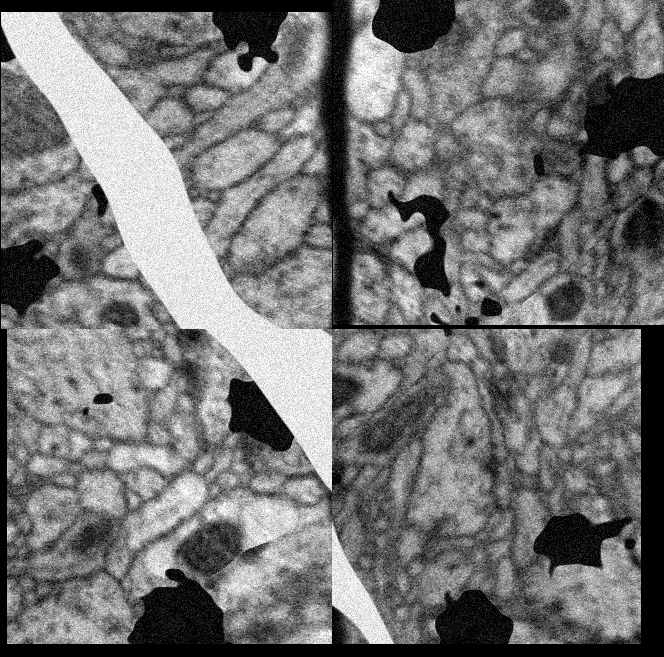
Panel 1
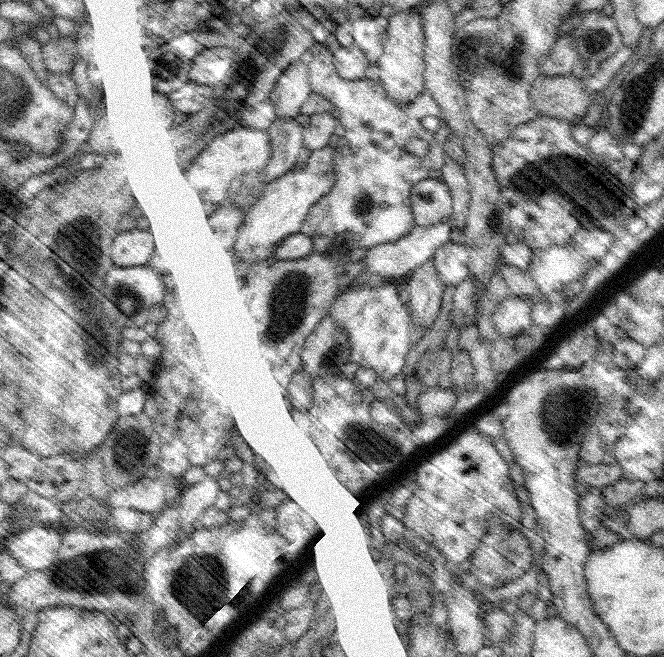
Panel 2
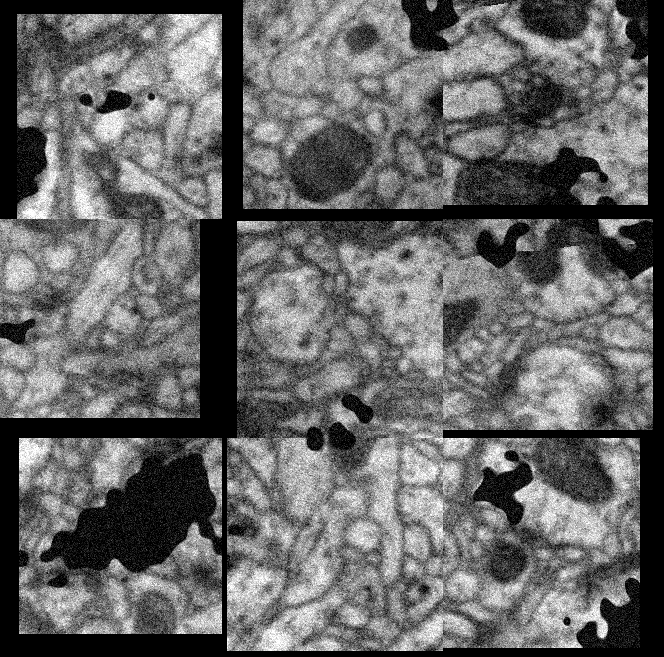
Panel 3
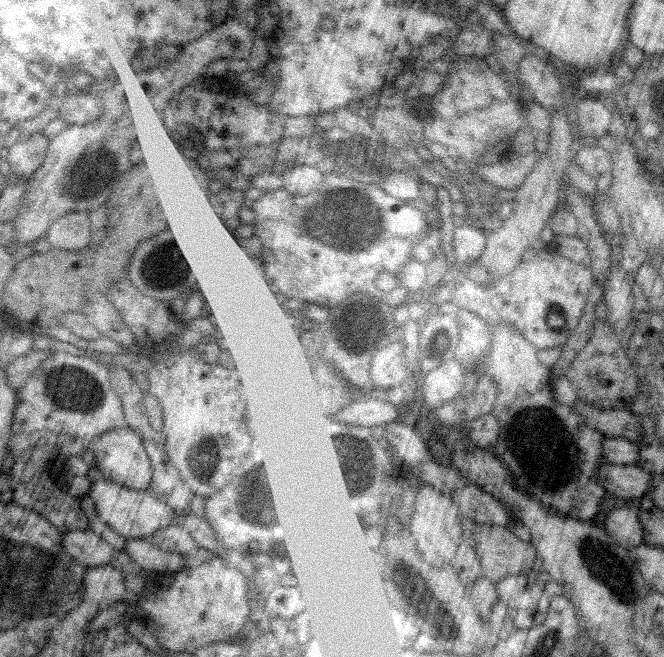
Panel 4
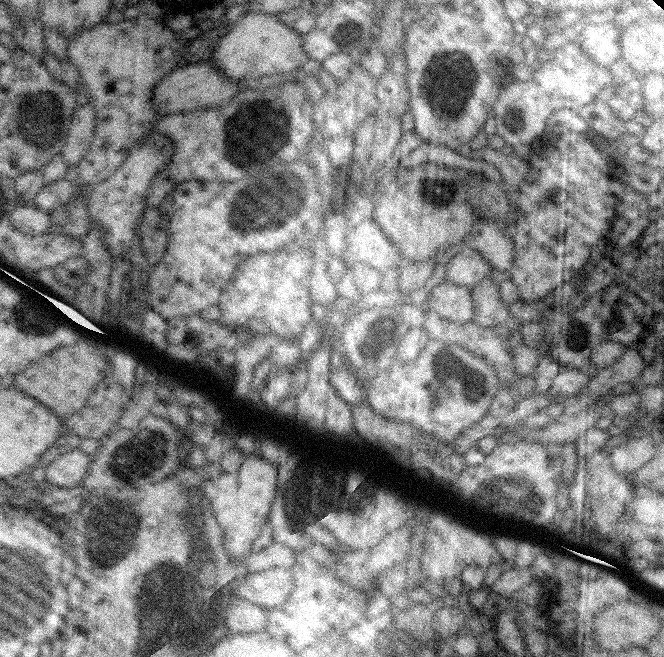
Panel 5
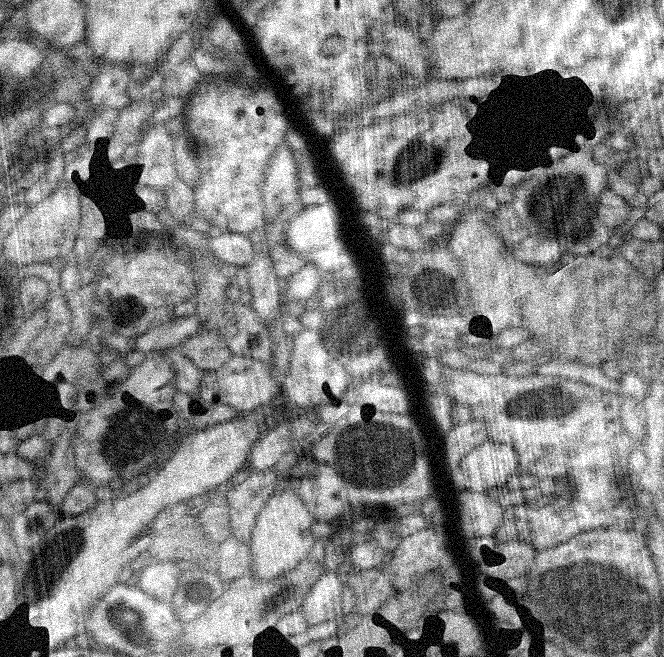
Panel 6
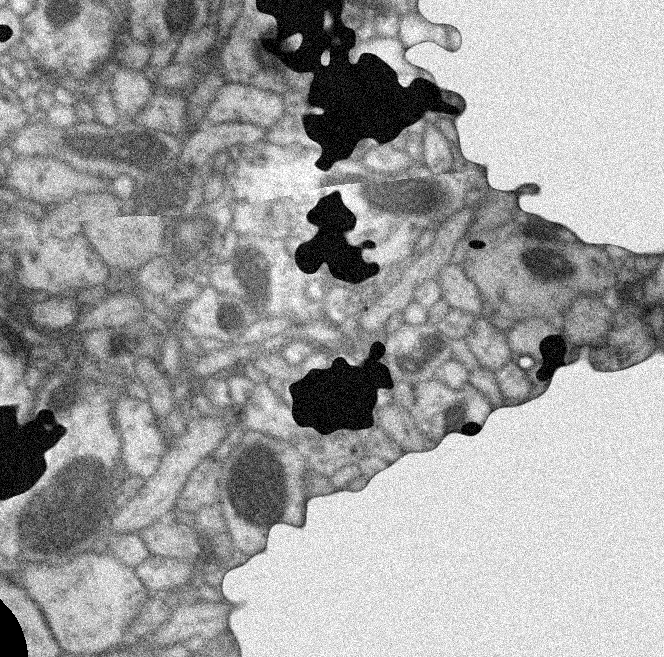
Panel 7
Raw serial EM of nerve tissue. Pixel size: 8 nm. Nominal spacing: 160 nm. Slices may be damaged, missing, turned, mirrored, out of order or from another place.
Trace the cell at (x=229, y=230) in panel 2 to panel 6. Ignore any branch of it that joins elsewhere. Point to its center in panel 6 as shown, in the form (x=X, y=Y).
(x=462, y=437)

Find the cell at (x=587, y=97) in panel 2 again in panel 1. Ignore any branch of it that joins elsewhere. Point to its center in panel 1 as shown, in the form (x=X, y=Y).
(x=503, y=80)

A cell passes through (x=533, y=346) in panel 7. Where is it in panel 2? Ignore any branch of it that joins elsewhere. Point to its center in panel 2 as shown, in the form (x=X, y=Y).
(x=402, y=70)

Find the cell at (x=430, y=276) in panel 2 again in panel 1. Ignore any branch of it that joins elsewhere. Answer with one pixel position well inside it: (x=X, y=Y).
(x=407, y=289)

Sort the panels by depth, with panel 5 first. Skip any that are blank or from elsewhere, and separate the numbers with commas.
5, 7, 3, 4, 6, 1, 2

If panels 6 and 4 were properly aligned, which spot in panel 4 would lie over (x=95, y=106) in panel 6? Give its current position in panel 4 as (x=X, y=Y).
(x=621, y=116)

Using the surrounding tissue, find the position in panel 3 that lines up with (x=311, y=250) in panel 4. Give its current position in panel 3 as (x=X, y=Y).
(x=579, y=496)

